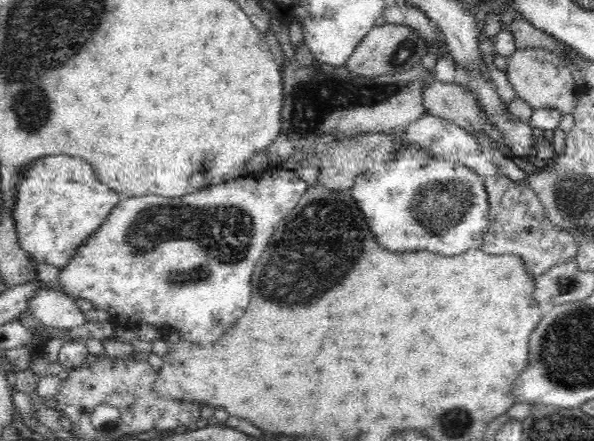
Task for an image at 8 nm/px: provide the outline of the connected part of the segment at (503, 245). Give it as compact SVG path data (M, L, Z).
M502 173L495 177L482 176L488 190L489 227L484 236L482 250L490 255L518 255L526 260L529 273L535 277L546 273L554 265L564 263L568 257L577 255L577 242L572 235L556 228L547 221L543 203L538 194L526 182L516 182Z

